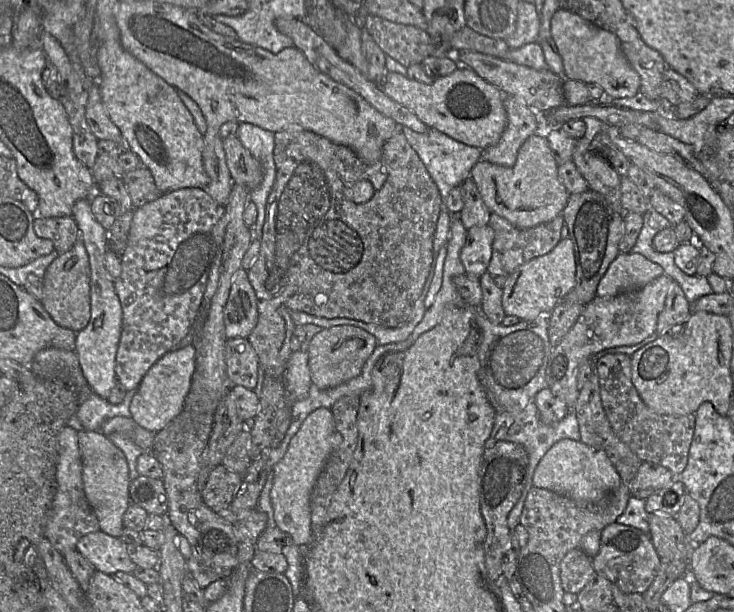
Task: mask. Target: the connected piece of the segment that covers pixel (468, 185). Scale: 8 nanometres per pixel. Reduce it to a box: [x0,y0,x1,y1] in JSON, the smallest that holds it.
[460,177,490,230]

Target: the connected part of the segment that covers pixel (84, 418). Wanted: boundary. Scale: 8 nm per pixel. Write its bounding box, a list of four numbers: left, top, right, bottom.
[76,388,137,431]

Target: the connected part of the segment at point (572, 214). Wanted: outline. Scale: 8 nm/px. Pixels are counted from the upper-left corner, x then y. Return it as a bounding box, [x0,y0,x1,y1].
[562,189,624,305]

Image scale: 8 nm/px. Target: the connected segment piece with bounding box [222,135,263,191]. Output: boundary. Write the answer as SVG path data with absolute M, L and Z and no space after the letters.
M236 135L223 139L222 144L234 182L249 191L257 187L263 180L263 169L259 161L250 154Z

